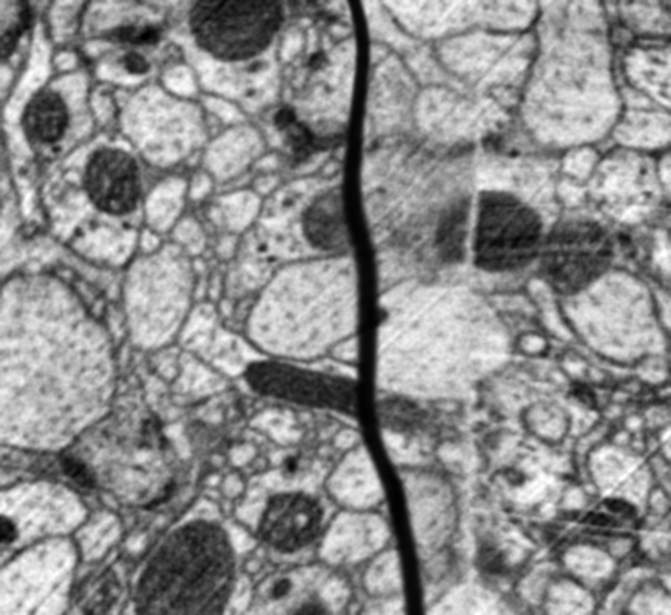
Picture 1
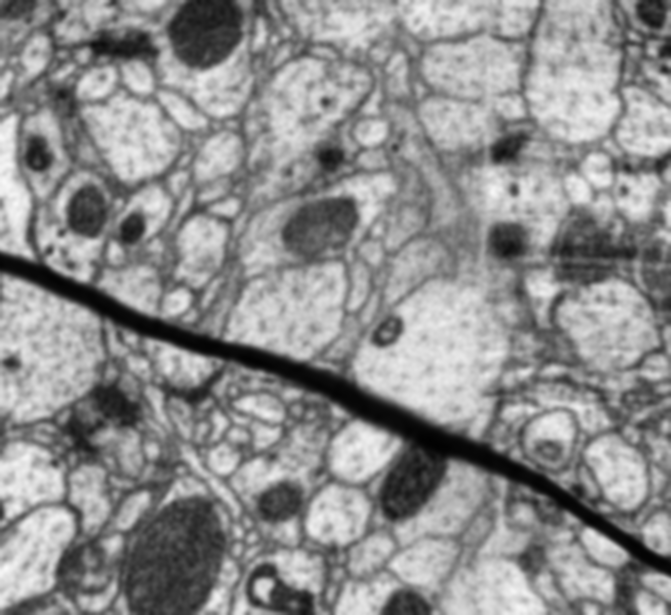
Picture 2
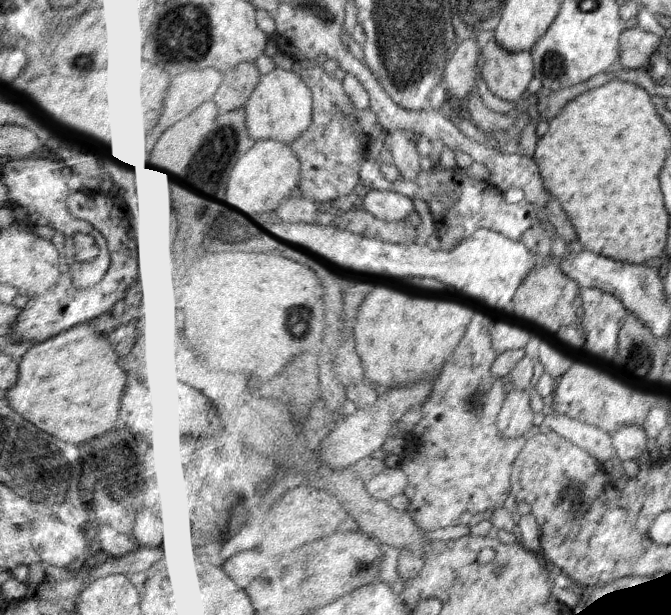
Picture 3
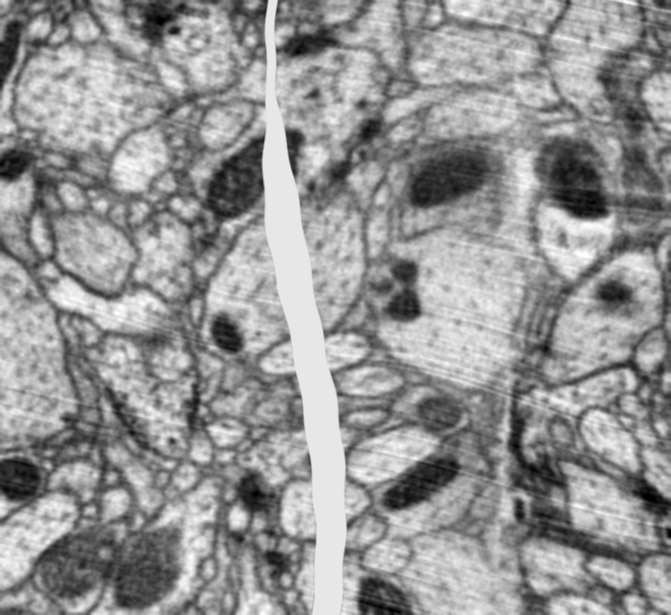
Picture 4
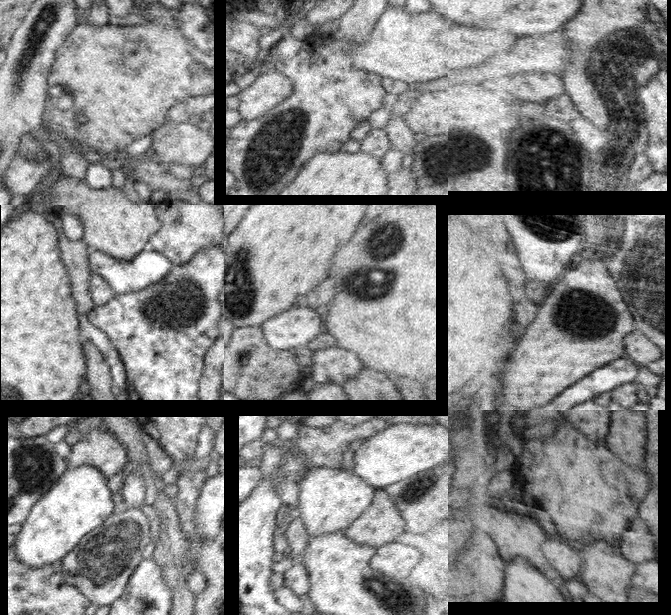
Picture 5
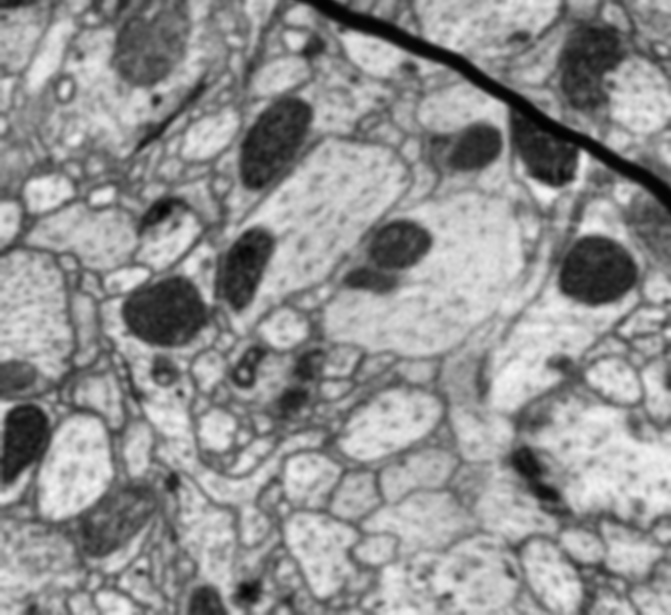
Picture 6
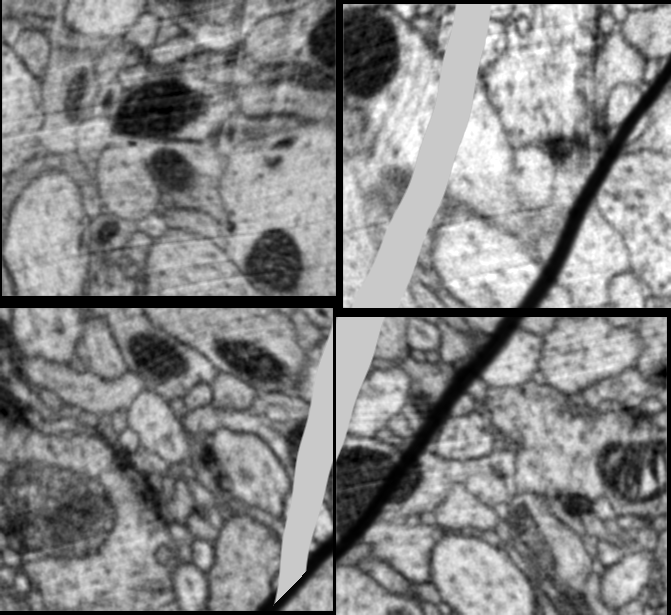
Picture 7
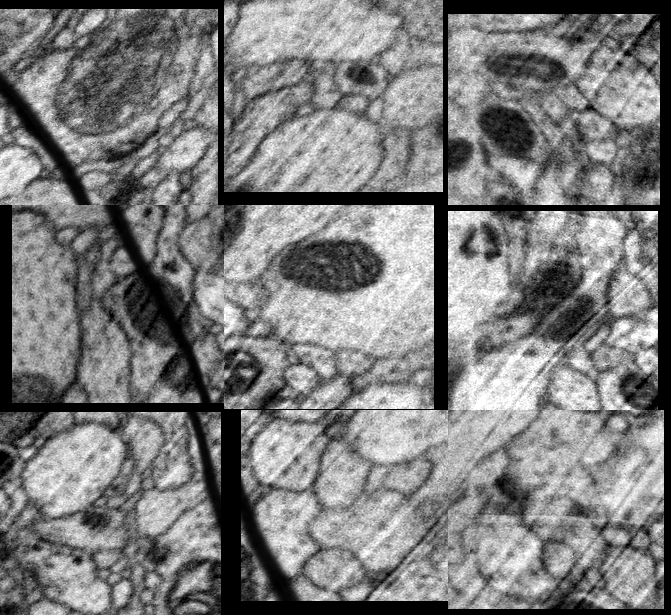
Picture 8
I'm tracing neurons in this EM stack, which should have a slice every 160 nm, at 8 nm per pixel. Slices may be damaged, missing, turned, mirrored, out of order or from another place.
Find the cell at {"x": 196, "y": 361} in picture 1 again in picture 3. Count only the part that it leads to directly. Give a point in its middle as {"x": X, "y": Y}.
{"x": 458, "y": 207}

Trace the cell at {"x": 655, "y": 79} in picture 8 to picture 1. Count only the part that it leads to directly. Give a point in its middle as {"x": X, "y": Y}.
{"x": 650, "y": 128}

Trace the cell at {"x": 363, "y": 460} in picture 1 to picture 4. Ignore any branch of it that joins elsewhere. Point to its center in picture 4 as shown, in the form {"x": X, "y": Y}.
{"x": 381, "y": 459}

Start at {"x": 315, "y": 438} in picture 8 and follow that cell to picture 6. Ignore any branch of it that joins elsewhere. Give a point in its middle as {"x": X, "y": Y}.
{"x": 309, "y": 475}

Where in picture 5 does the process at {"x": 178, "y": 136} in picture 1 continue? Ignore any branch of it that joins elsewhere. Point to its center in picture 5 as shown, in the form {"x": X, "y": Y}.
{"x": 120, "y": 78}

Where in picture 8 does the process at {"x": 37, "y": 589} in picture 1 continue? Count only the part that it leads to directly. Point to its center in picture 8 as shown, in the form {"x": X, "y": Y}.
{"x": 76, "y": 466}

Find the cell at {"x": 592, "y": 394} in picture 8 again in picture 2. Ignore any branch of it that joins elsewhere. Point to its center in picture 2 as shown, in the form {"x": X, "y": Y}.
{"x": 624, "y": 473}

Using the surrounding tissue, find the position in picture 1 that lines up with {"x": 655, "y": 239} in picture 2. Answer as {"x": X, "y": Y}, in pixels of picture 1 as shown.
{"x": 649, "y": 222}

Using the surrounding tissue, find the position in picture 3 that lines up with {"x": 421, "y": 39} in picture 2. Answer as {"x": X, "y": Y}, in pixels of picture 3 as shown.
{"x": 367, "y": 579}

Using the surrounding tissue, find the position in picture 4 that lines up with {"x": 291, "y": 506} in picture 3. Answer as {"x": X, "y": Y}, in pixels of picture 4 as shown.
{"x": 478, "y": 125}

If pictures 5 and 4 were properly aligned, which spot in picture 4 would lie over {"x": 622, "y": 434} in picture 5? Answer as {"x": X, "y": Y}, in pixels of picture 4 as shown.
{"x": 646, "y": 455}

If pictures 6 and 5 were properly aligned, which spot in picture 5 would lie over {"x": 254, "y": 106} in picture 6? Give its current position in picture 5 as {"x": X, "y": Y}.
{"x": 256, "y": 114}

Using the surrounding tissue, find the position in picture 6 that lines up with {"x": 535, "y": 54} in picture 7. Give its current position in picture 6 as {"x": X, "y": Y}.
{"x": 613, "y": 440}

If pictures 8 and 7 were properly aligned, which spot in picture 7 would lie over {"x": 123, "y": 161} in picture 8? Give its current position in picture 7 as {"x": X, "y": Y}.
{"x": 153, "y": 482}

